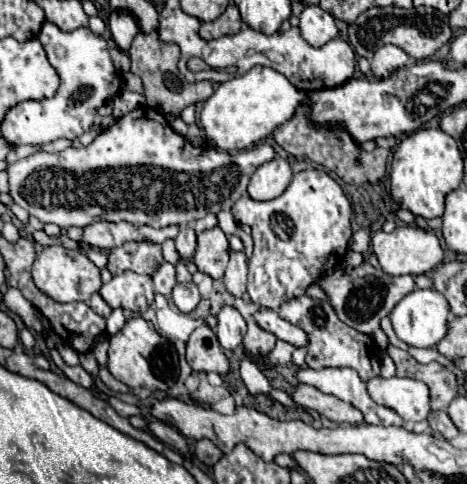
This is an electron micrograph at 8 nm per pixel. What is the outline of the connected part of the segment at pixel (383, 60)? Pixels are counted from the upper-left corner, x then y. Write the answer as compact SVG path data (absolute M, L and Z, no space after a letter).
M386 44L374 52L374 58L370 64L376 78L388 78L392 72L406 66L406 60L408 60L408 54L404 50L400 50L398 46Z

